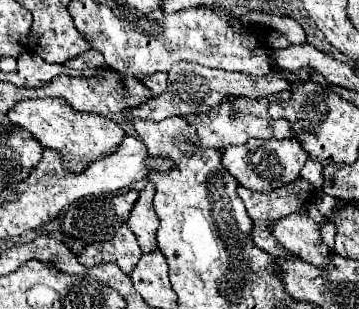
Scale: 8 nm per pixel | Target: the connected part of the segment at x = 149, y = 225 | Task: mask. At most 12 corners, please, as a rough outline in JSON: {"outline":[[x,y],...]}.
{"outline":[[151,182],[139,194],[129,216],[145,254],[157,250],[159,218],[153,210]]}

